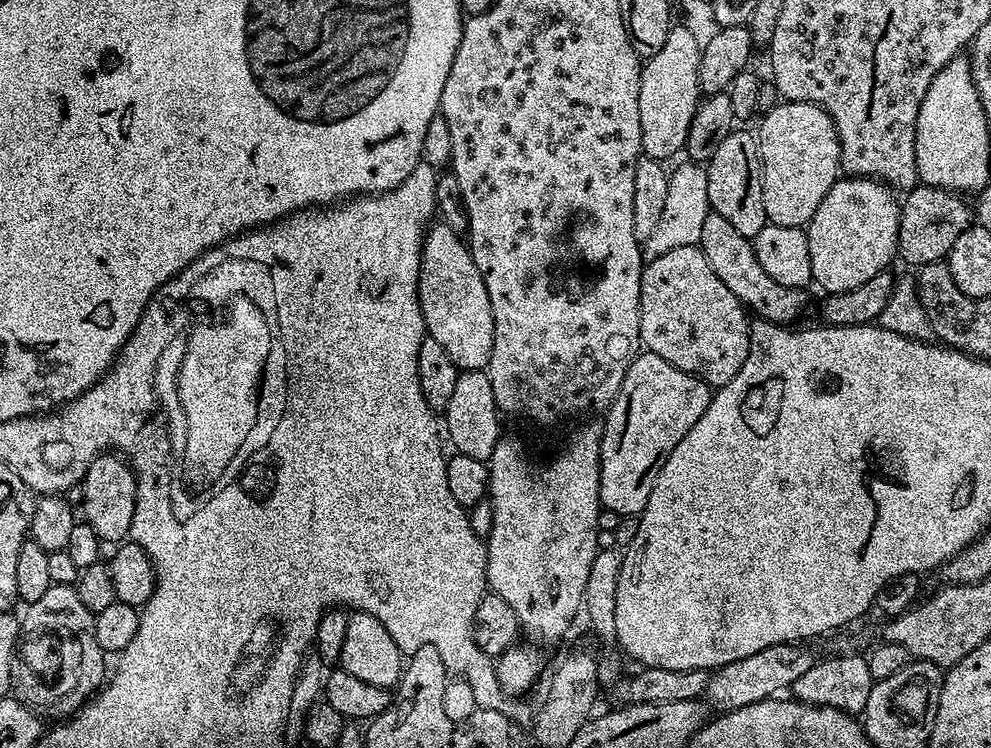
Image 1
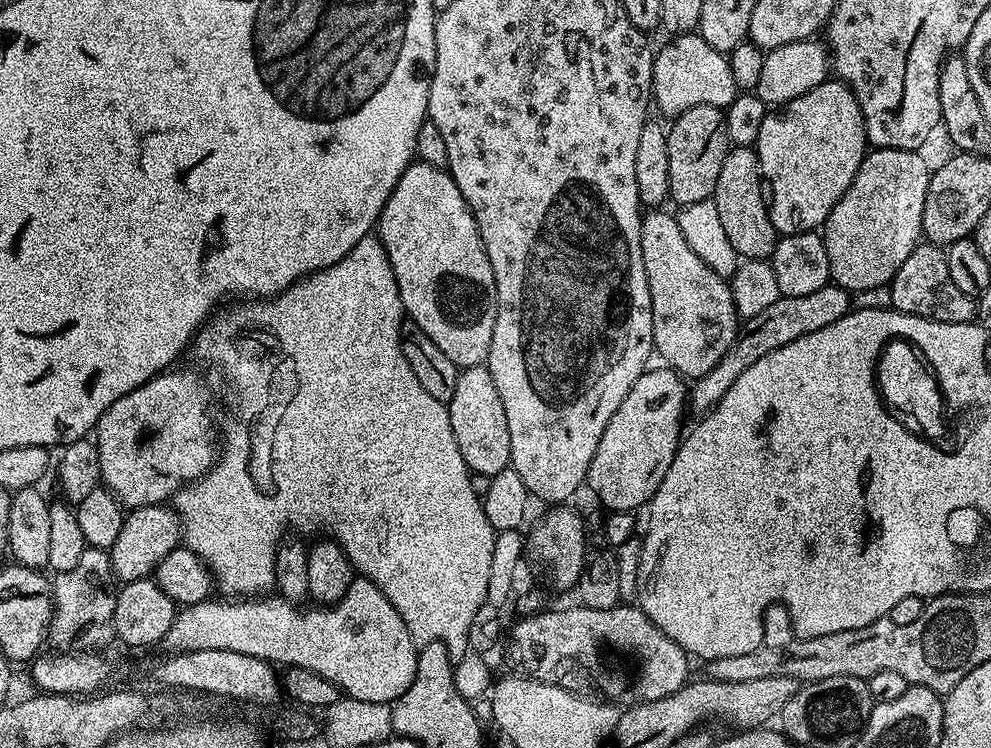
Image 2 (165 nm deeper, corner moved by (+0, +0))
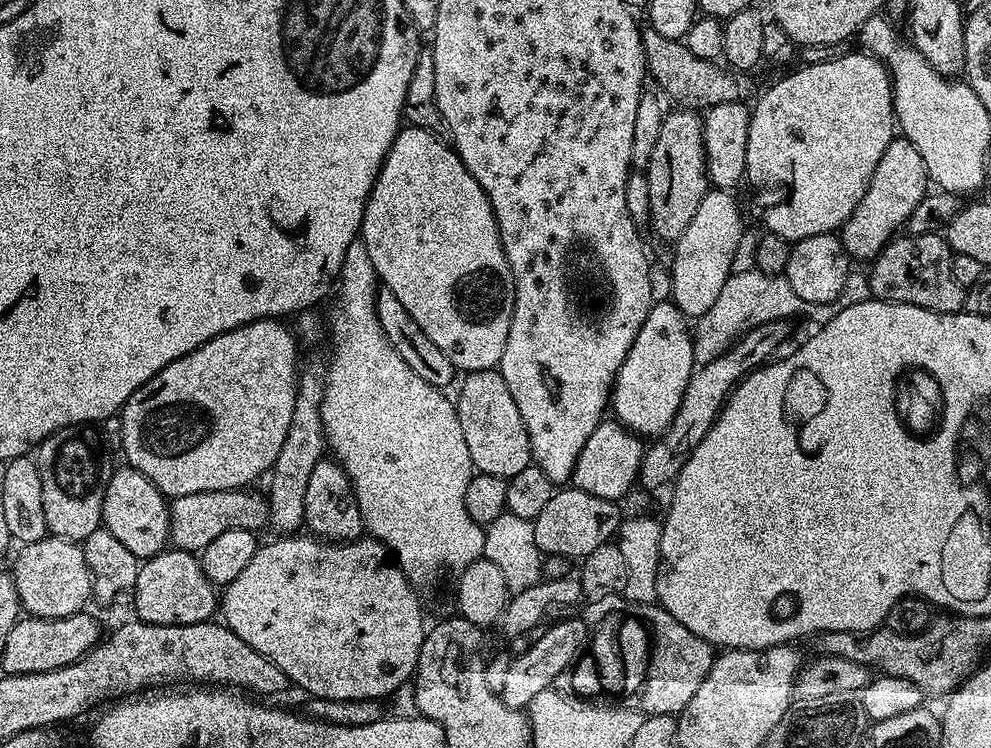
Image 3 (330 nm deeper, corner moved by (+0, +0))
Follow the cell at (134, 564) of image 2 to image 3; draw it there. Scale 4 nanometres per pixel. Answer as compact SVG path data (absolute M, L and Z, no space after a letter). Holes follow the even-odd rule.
M231 488L230 490L214 490L213 492L199 492L198 494L175 497L168 505L168 517L170 518L168 535L171 547L181 548L183 552L200 554L203 553L206 546L210 546L210 542L214 542L214 538L218 538L218 534L226 534L226 530L245 528L251 532L259 533L260 528L267 529L269 527L267 499L261 494L259 496L256 492L248 491L252 490Z

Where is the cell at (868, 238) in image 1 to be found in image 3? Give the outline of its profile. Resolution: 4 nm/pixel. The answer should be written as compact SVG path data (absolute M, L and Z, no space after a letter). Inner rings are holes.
M903 136L895 137L879 159L866 194L840 230L849 257L865 262L875 259L877 253L897 233L895 231L905 225L914 208L927 195L929 186L928 172L918 150Z

